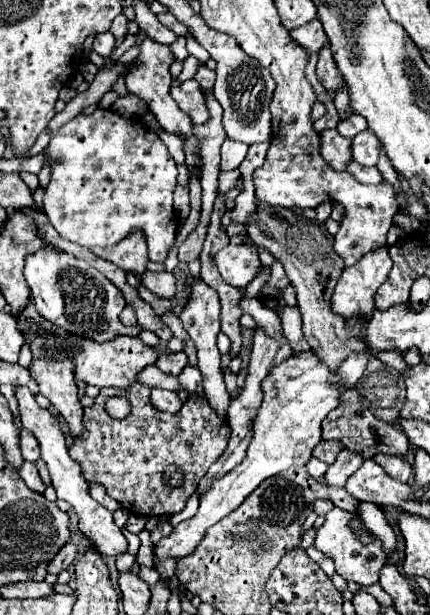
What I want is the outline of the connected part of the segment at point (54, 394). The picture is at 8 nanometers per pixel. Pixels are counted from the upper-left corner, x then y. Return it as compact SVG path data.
M33 359L29 365L29 373L37 381L41 395L47 397L51 405L57 407L61 417L67 421L71 435L79 437L83 431L83 407L77 397L73 361Z

